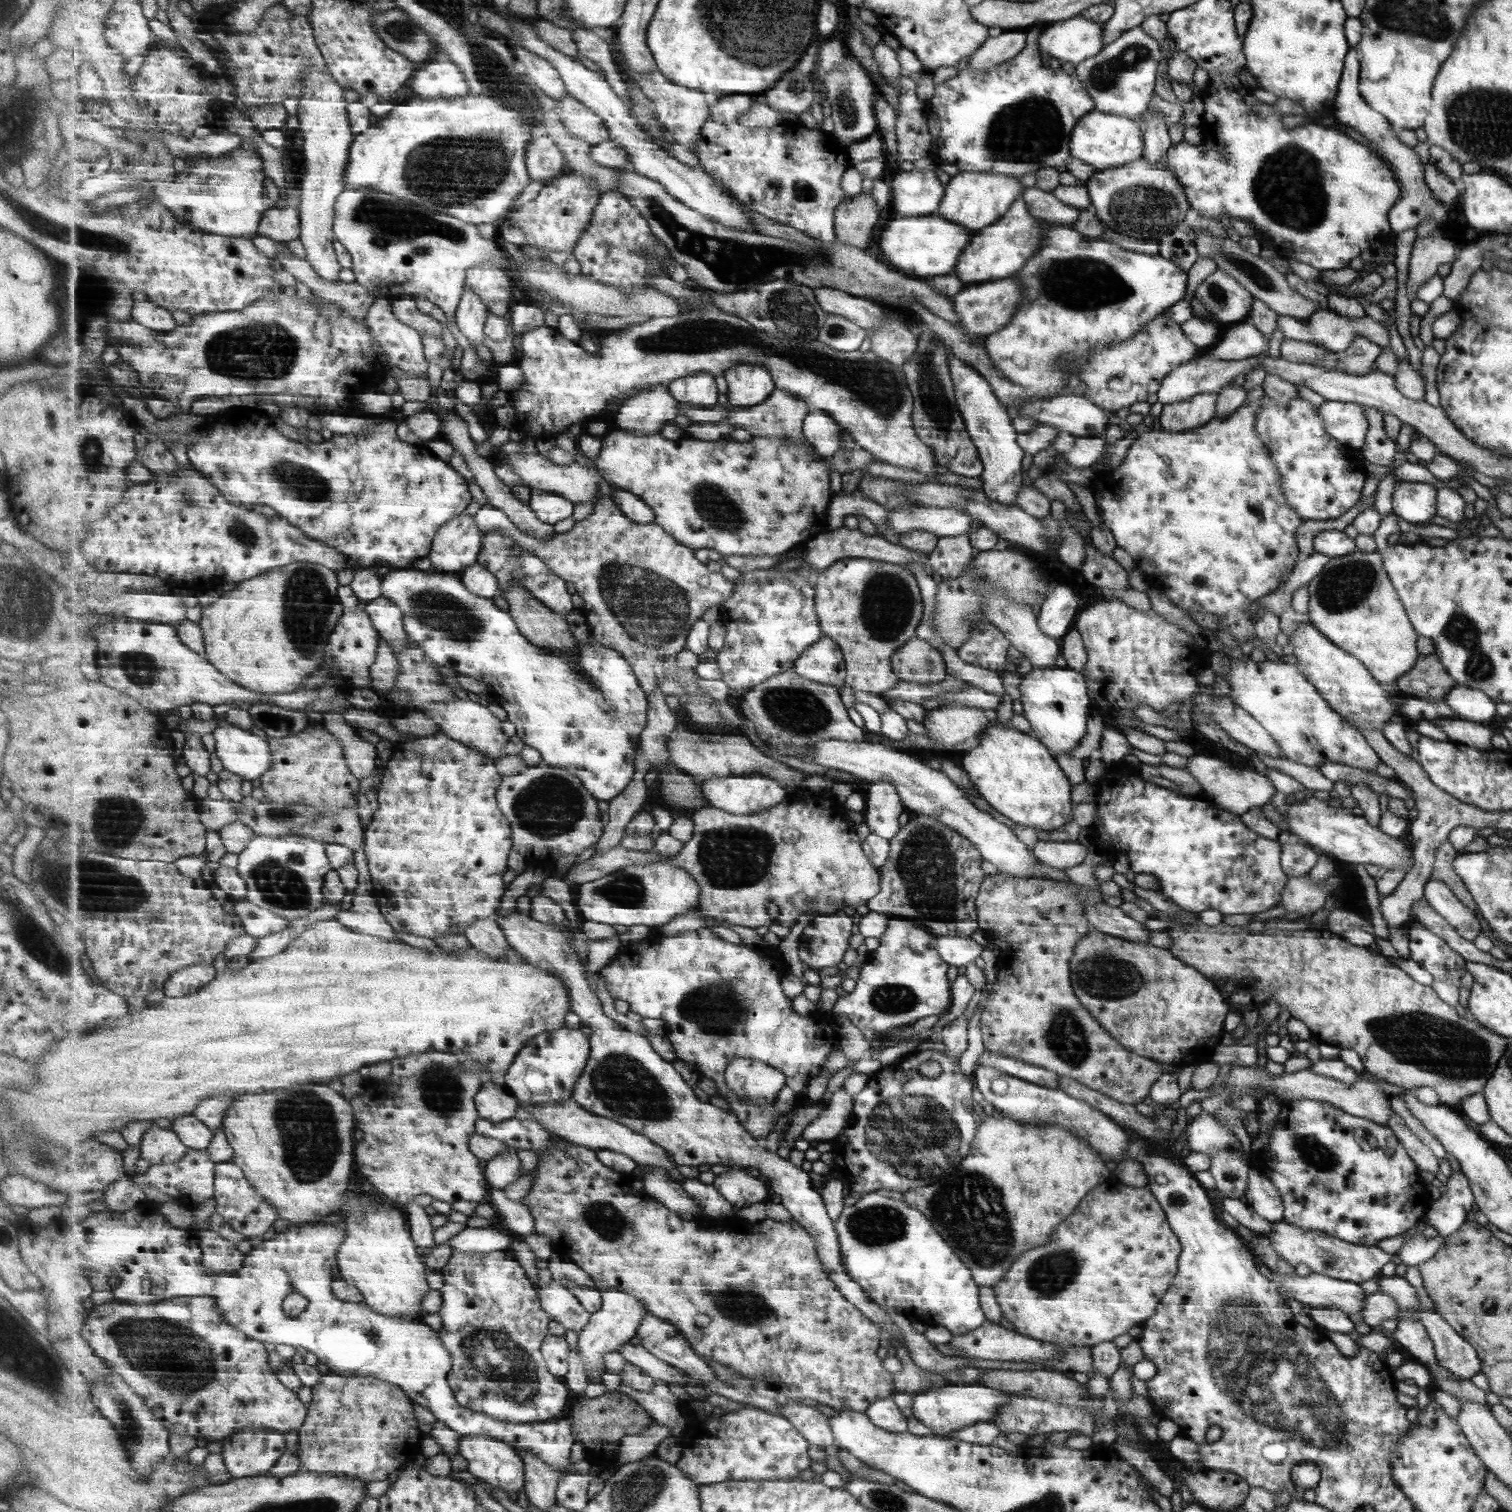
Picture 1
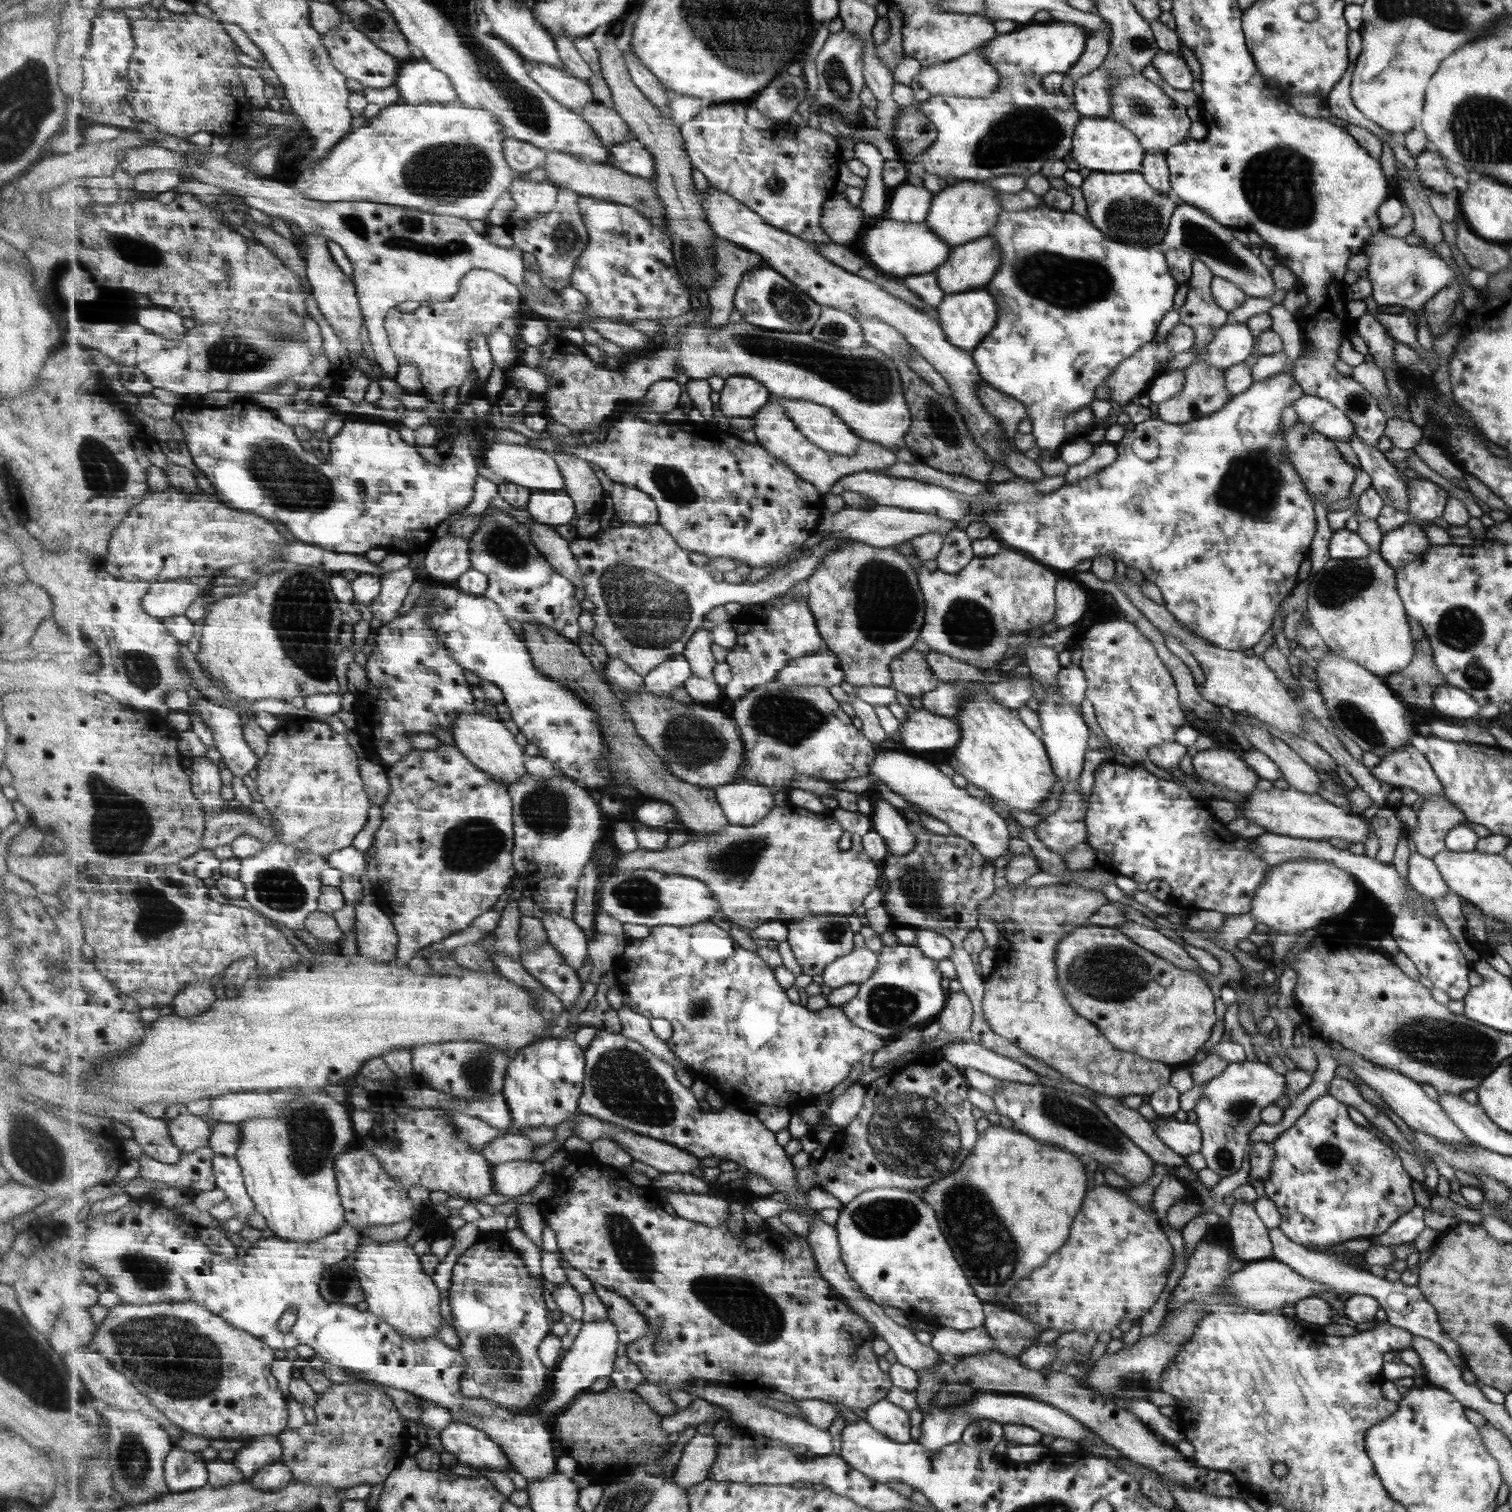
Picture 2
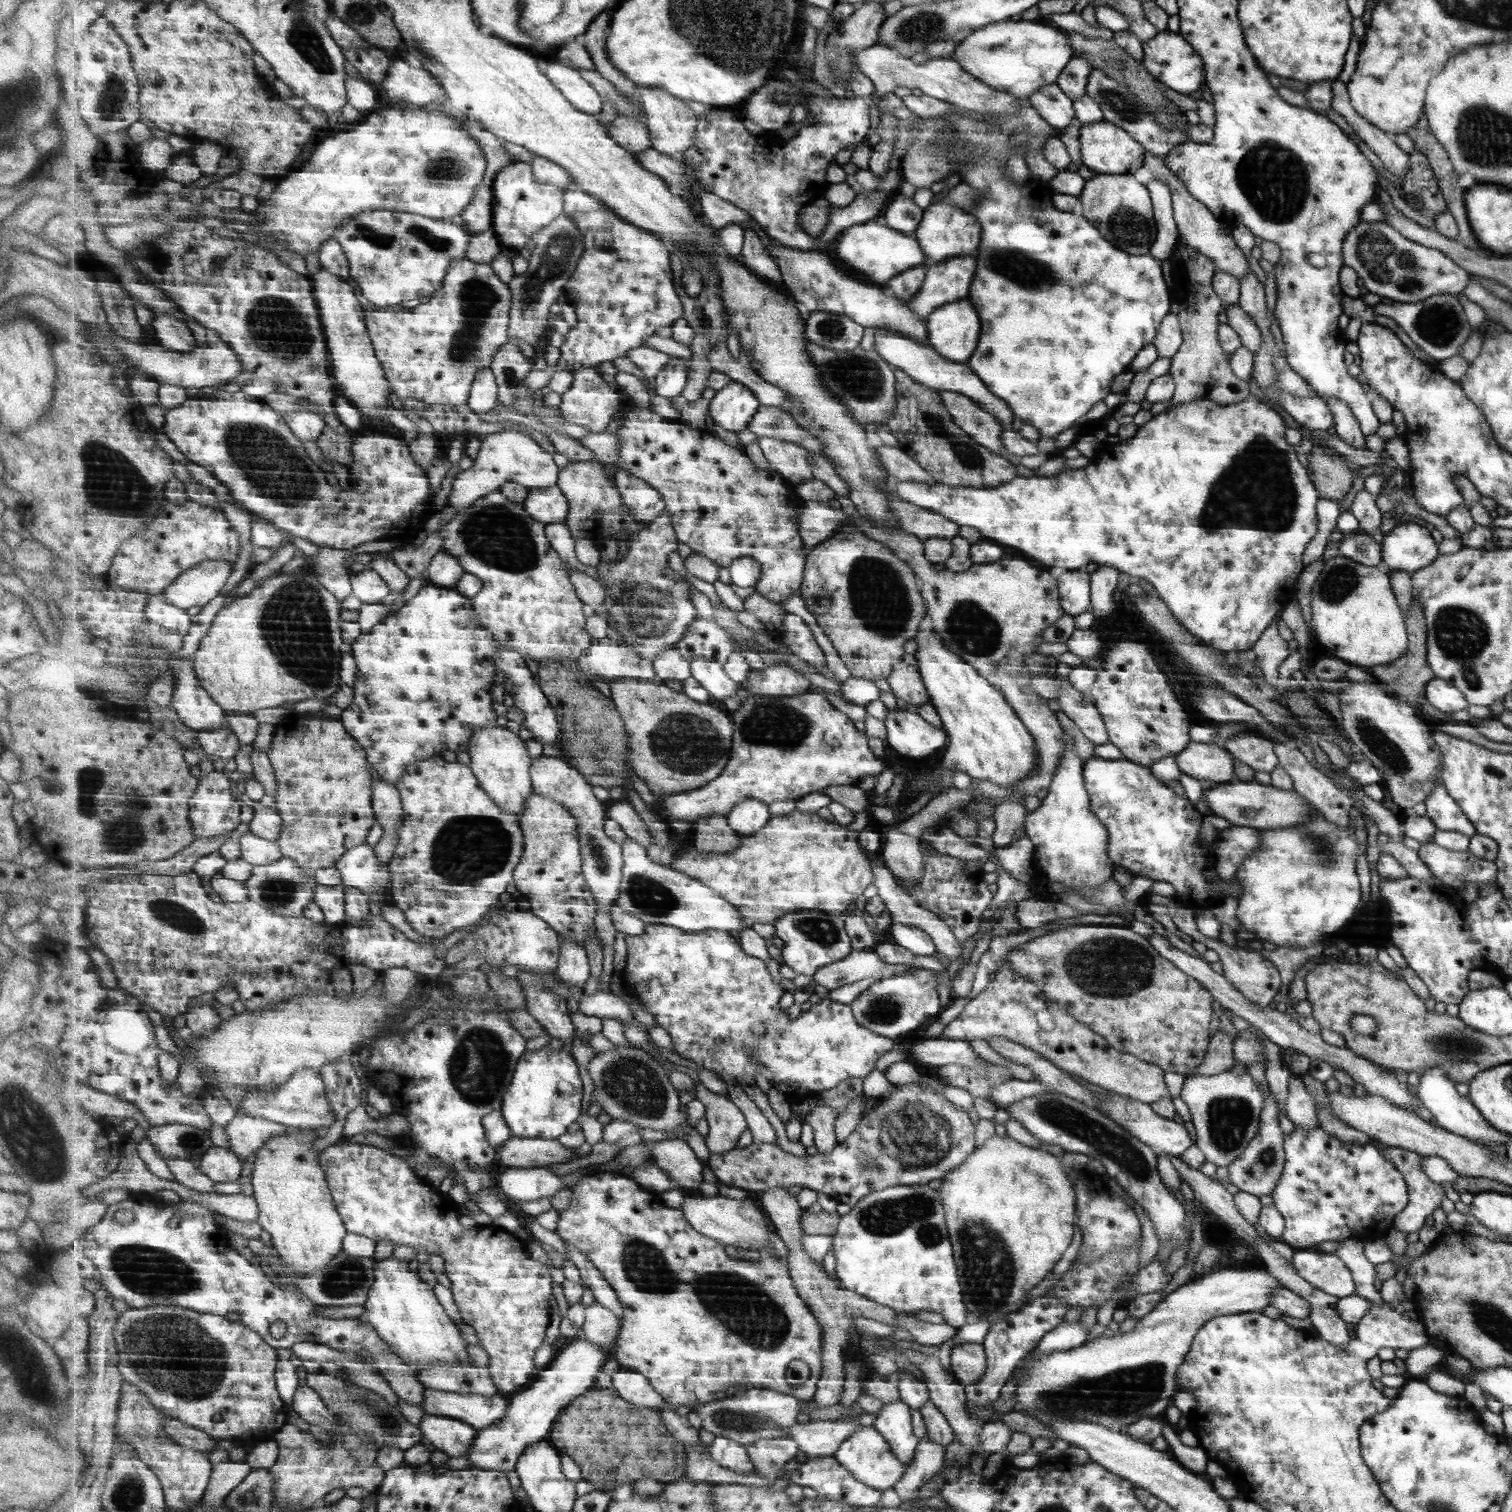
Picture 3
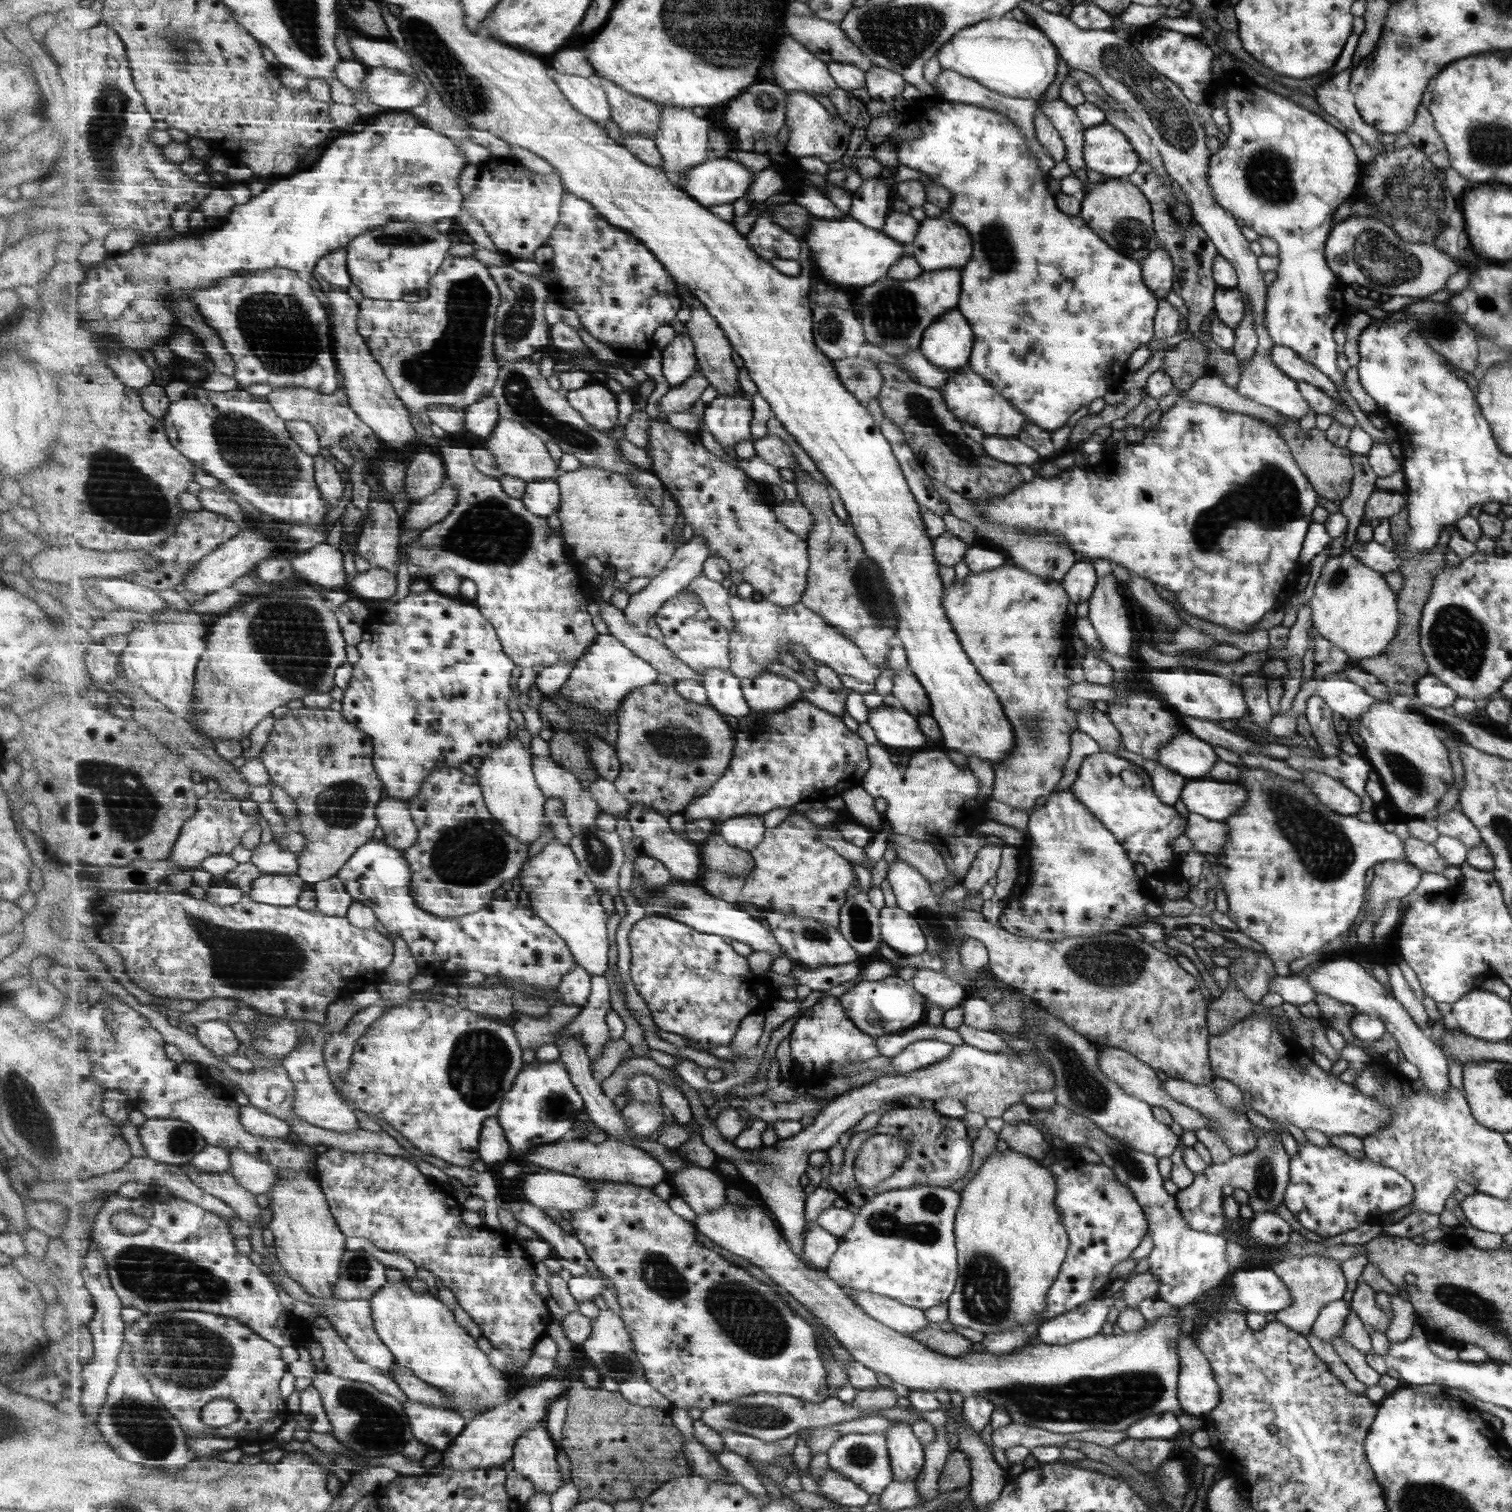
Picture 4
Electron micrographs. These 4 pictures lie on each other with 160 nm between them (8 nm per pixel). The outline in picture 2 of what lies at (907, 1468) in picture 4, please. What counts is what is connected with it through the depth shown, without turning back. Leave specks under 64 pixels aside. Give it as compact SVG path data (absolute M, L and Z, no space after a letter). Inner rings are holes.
M886 1399L875 1402L865 1411L864 1417L875 1430L893 1439L893 1442L905 1443L912 1440L908 1412Z

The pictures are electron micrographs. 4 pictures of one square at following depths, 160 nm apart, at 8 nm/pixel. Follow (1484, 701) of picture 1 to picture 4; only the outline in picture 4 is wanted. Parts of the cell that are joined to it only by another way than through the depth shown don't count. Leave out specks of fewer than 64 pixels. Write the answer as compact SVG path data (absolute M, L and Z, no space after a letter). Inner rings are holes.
M1424 675L1416 682L1414 701L1431 708L1445 708L1456 700L1456 693L1433 675Z

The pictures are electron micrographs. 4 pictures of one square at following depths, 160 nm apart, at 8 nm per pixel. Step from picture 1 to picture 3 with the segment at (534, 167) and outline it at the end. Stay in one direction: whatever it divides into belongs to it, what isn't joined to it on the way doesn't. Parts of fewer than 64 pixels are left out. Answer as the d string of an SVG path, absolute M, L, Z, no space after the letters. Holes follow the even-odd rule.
M467 118L462 128L482 148L487 159L487 169L482 181L487 186L493 186L499 172L505 166L515 164L512 156L504 149L503 141L485 129L479 121Z

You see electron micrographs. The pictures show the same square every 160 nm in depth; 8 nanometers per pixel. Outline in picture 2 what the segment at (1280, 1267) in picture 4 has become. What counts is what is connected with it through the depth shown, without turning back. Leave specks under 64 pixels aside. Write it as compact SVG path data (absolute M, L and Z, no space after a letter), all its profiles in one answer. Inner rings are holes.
M1275 1227L1272 1232L1271 1247L1272 1258L1276 1261L1285 1263L1287 1266L1292 1267L1297 1274L1303 1275L1305 1278L1312 1279L1313 1282L1324 1284L1329 1292L1339 1296L1341 1294L1350 1295L1365 1295L1377 1301L1379 1307L1383 1308L1385 1315L1387 1315L1387 1324L1407 1330L1412 1336L1425 1338L1435 1342L1449 1358L1450 1362L1462 1371L1467 1369L1465 1366L1465 1359L1459 1351L1459 1347L1449 1339L1435 1315L1435 1309L1423 1298L1420 1290L1415 1285L1405 1285L1400 1280L1395 1282L1387 1282L1384 1277L1377 1277L1371 1275L1367 1270L1360 1271L1355 1266L1344 1265L1337 1262L1333 1257L1321 1251L1312 1251L1304 1246L1299 1246L1291 1242L1279 1229Z

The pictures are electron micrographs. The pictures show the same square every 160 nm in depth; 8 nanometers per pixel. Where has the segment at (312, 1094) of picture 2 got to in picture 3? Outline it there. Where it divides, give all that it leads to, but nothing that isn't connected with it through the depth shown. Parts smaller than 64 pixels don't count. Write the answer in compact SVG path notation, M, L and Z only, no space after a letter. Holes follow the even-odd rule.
M291 1127L287 1136L270 1138L270 1141L255 1154L251 1173L253 1196L257 1199L260 1208L258 1221L270 1234L277 1255L290 1268L306 1275L320 1272L325 1266L330 1266L334 1258L343 1252L344 1238L349 1233L340 1211L337 1210L325 1171L320 1165L319 1153L313 1151L313 1142L327 1130L327 1127L321 1127L321 1129L310 1130L313 1133L309 1133L308 1130Z

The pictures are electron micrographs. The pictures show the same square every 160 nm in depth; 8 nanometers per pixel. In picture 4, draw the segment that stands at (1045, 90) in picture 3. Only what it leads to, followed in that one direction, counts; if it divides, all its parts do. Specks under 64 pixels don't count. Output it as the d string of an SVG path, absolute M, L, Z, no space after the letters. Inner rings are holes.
M1060 97L1055 101L1041 101L1041 103L1037 101L1037 106L1059 133L1065 147L1064 161L1072 171L1071 174L1078 168L1086 166L1082 158L1084 128L1073 108L1067 106Z

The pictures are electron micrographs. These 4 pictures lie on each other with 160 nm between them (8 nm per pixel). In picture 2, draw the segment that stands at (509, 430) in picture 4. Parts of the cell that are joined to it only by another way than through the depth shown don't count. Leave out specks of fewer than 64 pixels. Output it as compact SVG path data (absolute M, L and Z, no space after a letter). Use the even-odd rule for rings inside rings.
M493 442L482 452L484 466L500 476L505 483L515 483L537 491L565 491L565 477L557 465L554 455L536 447Z

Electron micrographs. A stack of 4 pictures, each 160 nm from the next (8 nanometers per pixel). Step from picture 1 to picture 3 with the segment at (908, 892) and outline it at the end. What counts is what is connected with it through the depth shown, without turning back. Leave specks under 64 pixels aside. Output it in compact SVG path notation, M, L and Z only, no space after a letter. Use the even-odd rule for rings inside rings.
M935 850L923 853L923 877L917 887L901 885L909 891L910 897L919 908L933 912L939 920L947 925L955 940L962 945L973 933L977 932L981 913L987 908L993 898L993 893L987 890L983 881L981 862L958 860L951 856L943 856Z

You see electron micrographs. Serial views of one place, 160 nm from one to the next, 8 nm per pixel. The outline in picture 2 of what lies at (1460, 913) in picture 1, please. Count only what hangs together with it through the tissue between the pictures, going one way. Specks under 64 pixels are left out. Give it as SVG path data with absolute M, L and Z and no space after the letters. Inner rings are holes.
M1413 852L1408 858L1407 880L1414 892L1429 901L1442 898L1449 892L1435 864L1417 852Z

